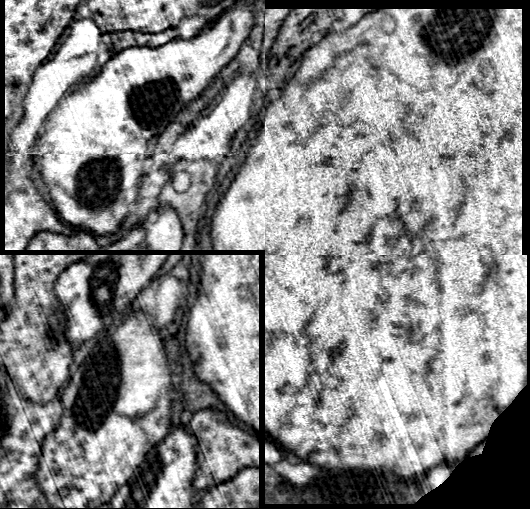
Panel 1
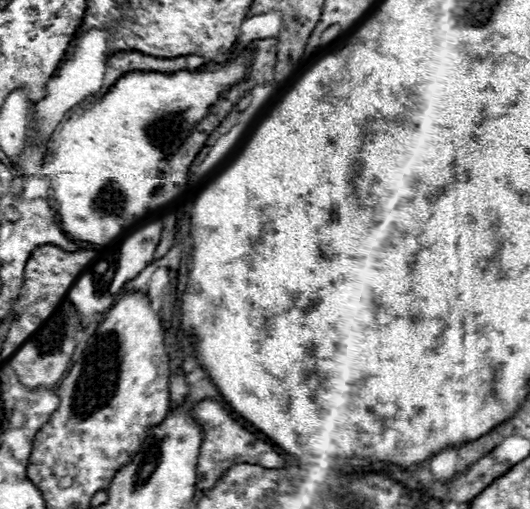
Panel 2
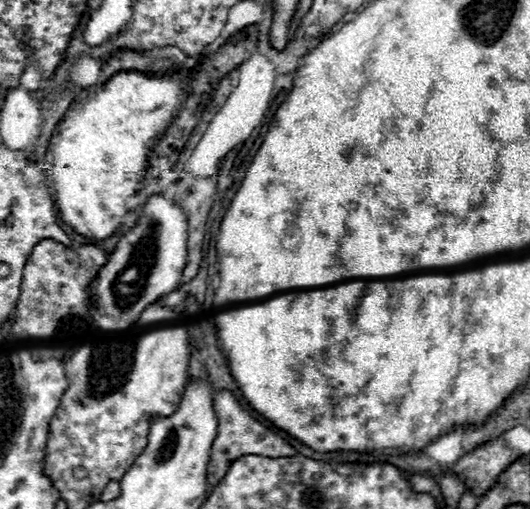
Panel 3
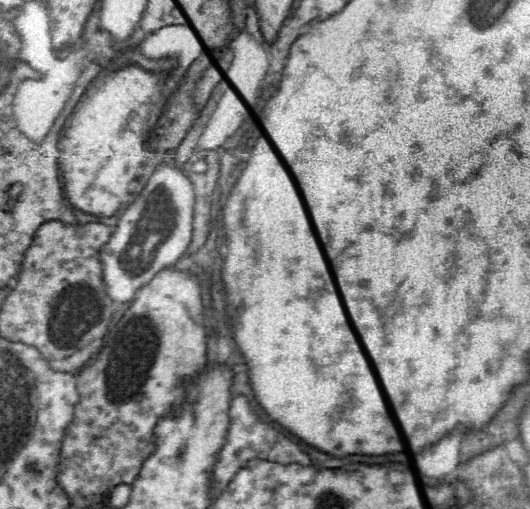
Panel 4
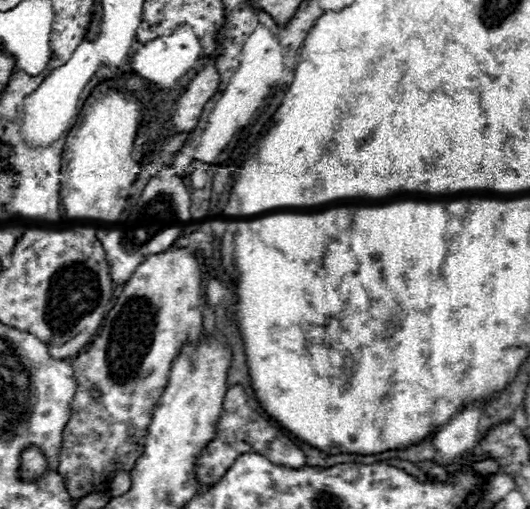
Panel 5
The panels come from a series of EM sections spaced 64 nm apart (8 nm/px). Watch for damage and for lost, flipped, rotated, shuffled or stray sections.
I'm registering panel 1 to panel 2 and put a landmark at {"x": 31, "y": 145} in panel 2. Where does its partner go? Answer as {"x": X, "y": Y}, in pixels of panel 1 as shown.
{"x": 29, "y": 127}

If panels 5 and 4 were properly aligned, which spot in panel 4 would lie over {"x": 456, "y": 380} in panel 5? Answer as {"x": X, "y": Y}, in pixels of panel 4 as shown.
{"x": 444, "y": 395}

